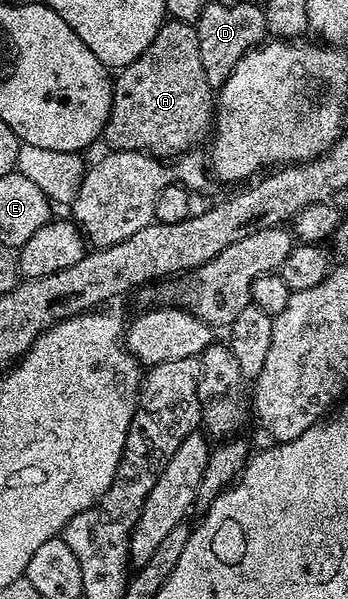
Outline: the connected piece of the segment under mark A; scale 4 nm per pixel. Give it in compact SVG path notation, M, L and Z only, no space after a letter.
M165 21L158 36L134 60L115 75L112 84L112 107L108 122L104 126L103 141L109 142L112 150L142 150L161 160L171 159L187 151L195 142L209 137L214 126L214 88L206 80L202 69L202 52L198 52L198 32L190 22Z

